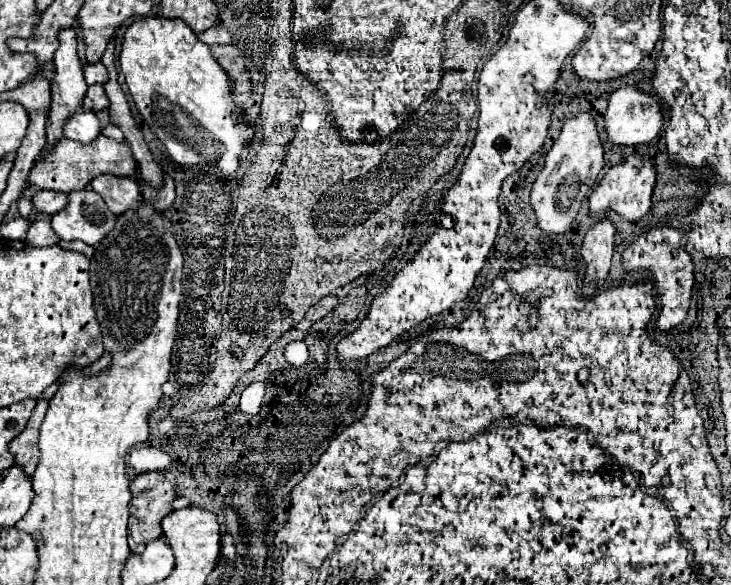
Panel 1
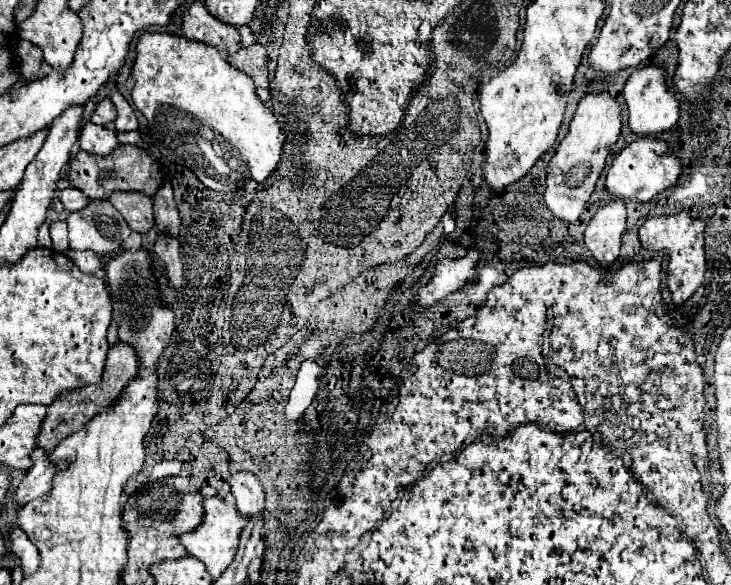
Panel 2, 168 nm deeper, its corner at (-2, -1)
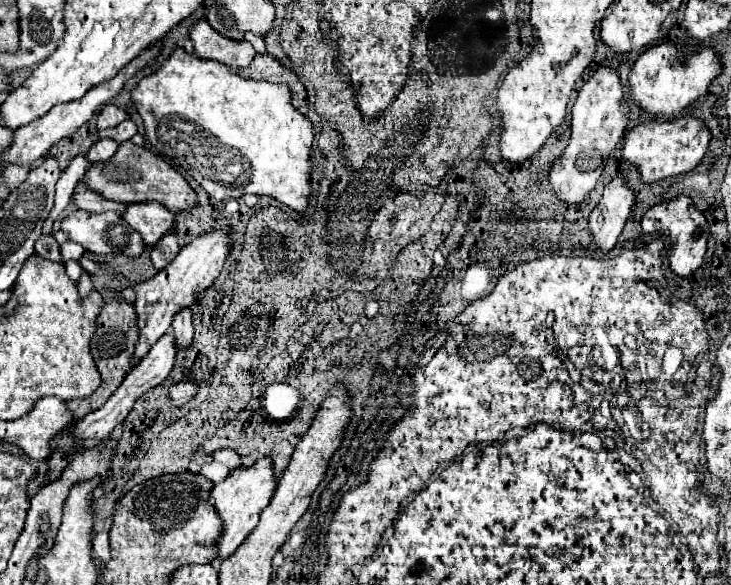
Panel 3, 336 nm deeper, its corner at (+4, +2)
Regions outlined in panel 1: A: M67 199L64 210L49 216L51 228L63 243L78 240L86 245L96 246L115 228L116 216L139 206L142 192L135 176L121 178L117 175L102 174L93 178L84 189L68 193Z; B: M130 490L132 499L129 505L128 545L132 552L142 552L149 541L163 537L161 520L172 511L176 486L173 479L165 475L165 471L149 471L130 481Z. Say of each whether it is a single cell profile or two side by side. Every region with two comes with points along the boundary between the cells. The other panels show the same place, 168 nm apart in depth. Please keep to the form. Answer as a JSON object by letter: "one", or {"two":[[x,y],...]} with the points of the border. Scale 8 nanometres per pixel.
{"A":{"two":[[87,186],[92,188],[101,197],[105,205],[115,216]]},"B":"one"}

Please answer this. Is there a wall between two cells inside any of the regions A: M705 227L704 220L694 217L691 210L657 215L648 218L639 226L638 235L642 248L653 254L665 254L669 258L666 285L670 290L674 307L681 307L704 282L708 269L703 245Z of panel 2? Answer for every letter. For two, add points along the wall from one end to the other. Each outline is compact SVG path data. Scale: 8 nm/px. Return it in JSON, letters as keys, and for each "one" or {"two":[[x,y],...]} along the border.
{"A":"one"}

